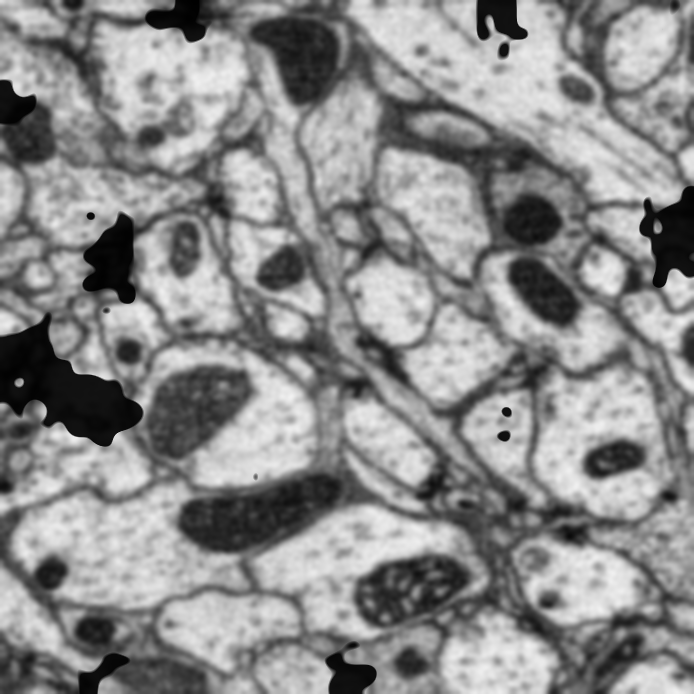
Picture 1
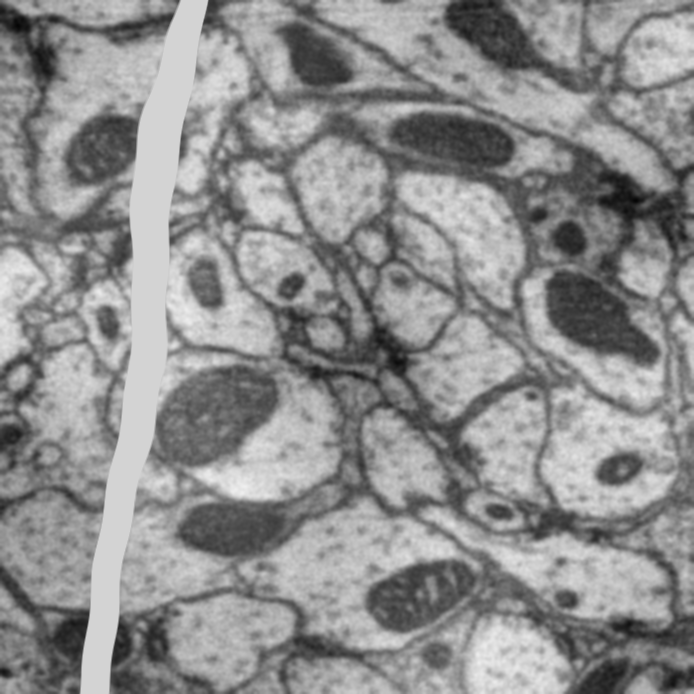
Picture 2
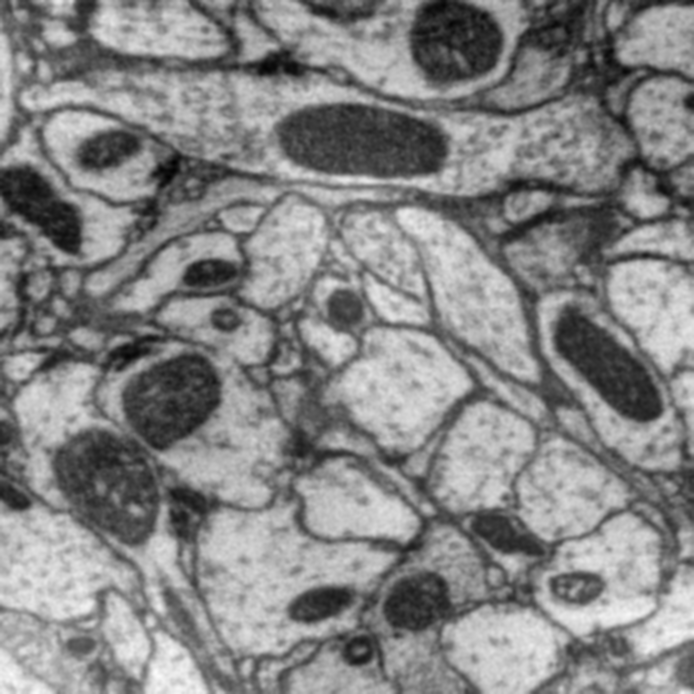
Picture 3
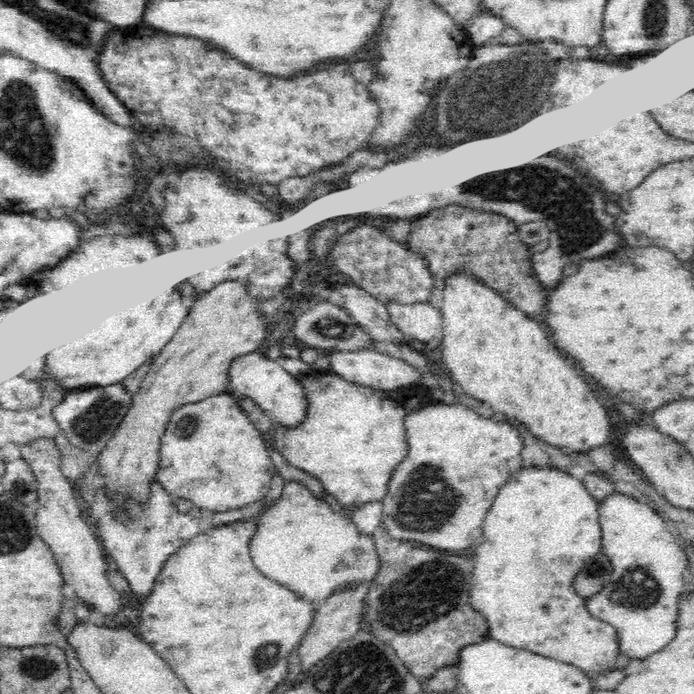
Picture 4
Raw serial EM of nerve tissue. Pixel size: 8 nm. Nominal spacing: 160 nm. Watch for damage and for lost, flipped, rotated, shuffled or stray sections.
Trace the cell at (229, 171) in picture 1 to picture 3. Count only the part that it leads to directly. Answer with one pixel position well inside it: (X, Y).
(240, 220)

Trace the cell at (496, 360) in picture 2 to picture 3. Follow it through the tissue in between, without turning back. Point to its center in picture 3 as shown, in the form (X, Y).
(405, 379)

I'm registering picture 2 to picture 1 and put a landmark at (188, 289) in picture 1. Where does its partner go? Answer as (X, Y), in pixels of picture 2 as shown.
(211, 293)

